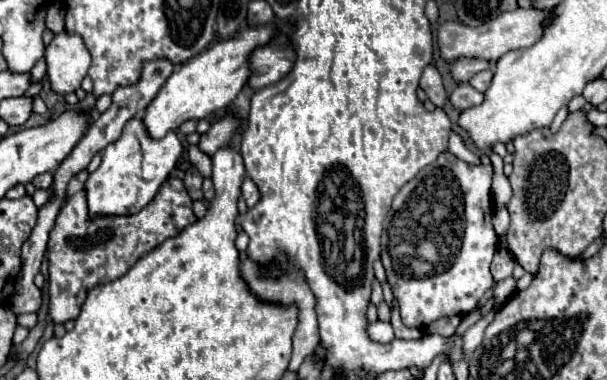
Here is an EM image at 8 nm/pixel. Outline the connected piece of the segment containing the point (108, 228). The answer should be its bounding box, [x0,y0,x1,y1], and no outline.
[48,178,194,324]

